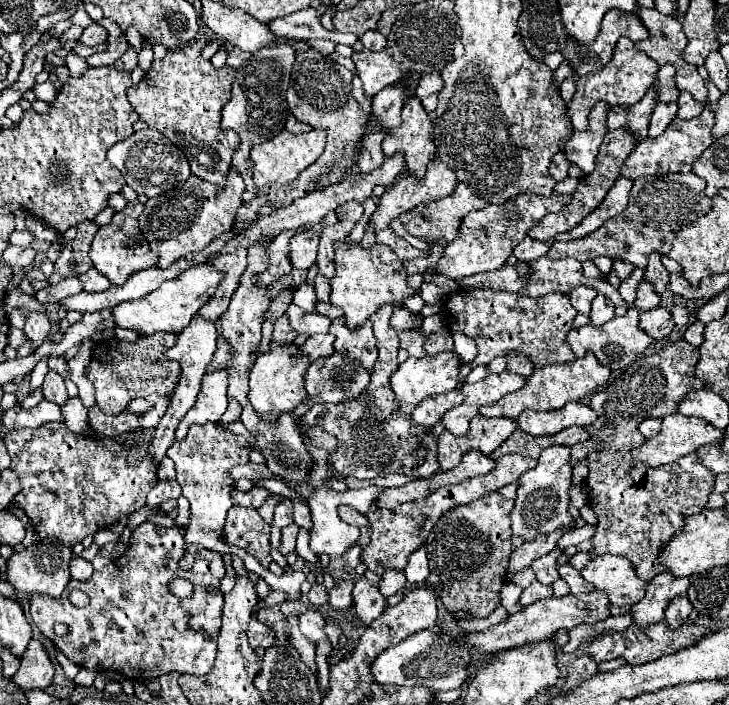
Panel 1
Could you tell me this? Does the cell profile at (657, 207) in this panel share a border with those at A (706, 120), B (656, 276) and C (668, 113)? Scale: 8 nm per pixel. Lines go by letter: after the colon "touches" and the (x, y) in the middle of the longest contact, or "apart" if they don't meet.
A: touches (663, 174)
B: touches (649, 254)
C: apart

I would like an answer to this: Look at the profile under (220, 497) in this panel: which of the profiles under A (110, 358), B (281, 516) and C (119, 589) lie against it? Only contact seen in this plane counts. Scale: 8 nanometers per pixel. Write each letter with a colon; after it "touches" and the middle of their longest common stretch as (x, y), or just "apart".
A: apart
B: apart
C: touches (184, 535)

